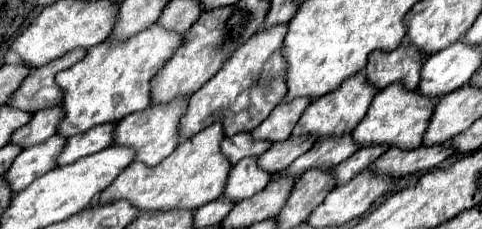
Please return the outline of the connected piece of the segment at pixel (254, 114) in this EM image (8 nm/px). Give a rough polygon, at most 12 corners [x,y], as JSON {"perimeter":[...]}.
{"perimeter":[[286,25],[254,33],[190,97],[180,135],[256,129],[286,97]]}

